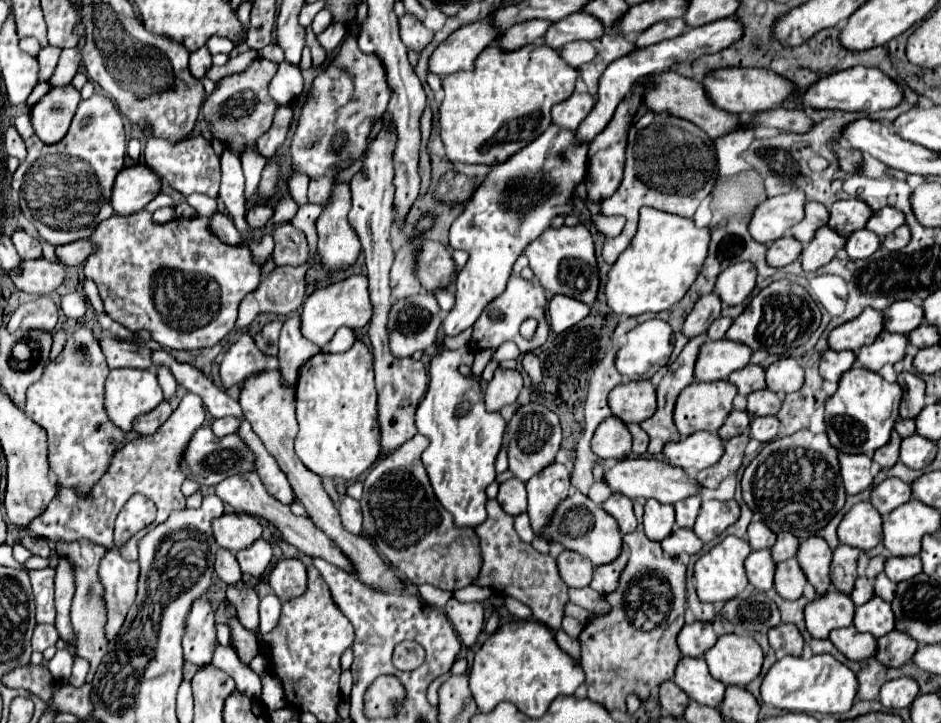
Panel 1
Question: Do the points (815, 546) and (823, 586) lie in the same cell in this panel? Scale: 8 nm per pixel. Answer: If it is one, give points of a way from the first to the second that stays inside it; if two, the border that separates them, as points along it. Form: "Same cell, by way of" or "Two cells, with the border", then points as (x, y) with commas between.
Same cell, by way of (806, 559)

